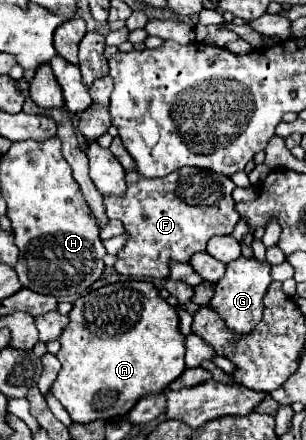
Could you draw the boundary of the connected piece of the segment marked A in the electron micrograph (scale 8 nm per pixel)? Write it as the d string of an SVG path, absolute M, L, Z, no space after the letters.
M127 280L107 284L99 290L79 296L73 302L69 318L69 326L59 336L61 350L57 352L57 360L61 362L61 370L51 394L61 402L71 420L77 424L125 416L141 396L165 390L167 384L171 384L185 370L185 338L177 328L177 310L159 296L159 290L151 282Z

